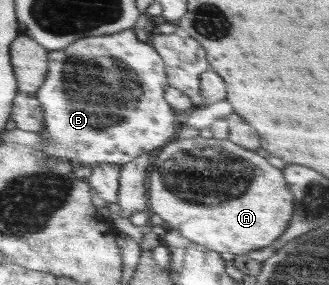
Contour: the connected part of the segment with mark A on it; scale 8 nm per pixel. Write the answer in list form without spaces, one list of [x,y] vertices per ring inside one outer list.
[[[198,136],[168,141],[155,156],[147,186],[148,210],[151,214],[158,214],[170,225],[169,230],[180,232],[185,239],[219,254],[225,251],[234,255],[249,254],[252,250],[274,243],[286,231],[294,209],[293,197],[283,172],[264,160],[261,151],[242,148],[227,138],[220,140]]]

